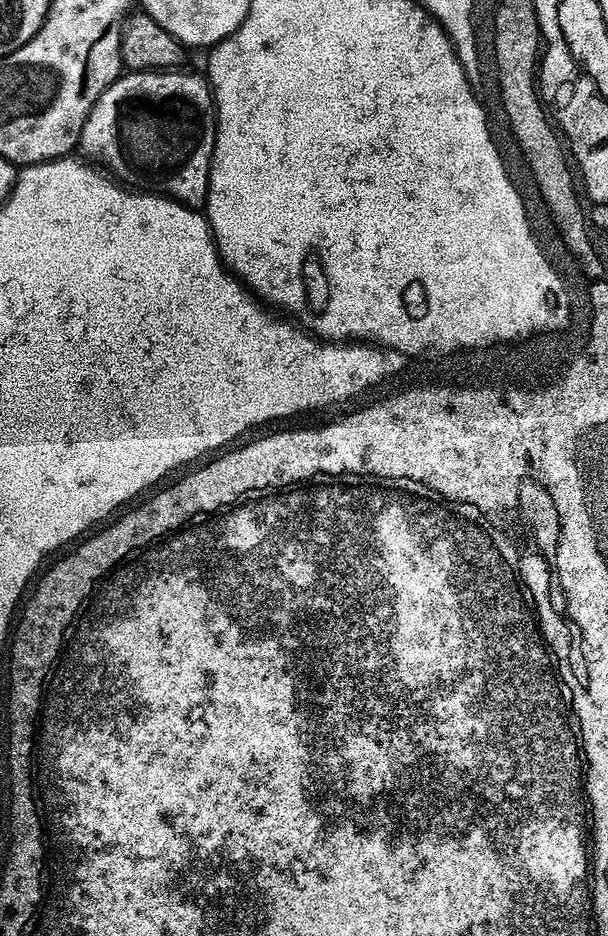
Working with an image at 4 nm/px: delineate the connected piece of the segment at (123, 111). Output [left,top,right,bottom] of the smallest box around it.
[79,70,216,210]

